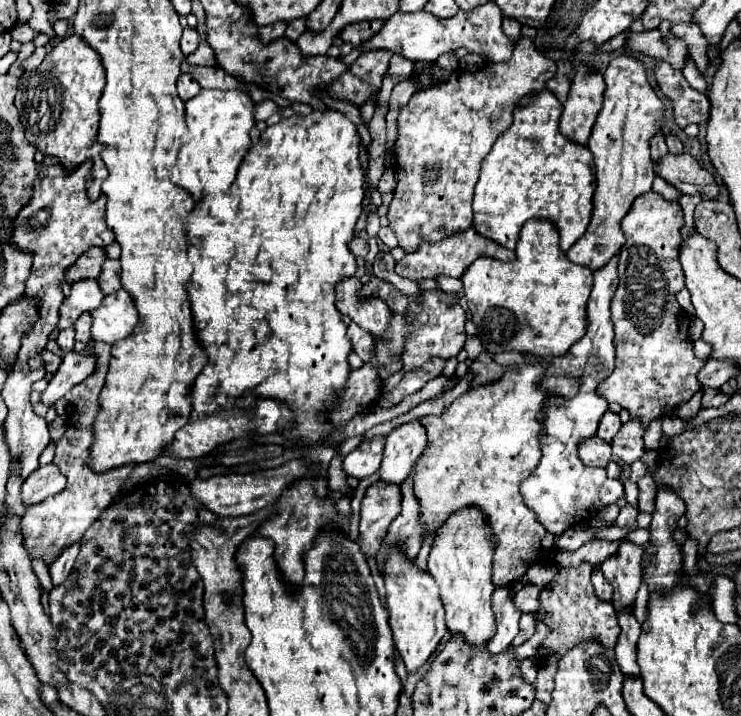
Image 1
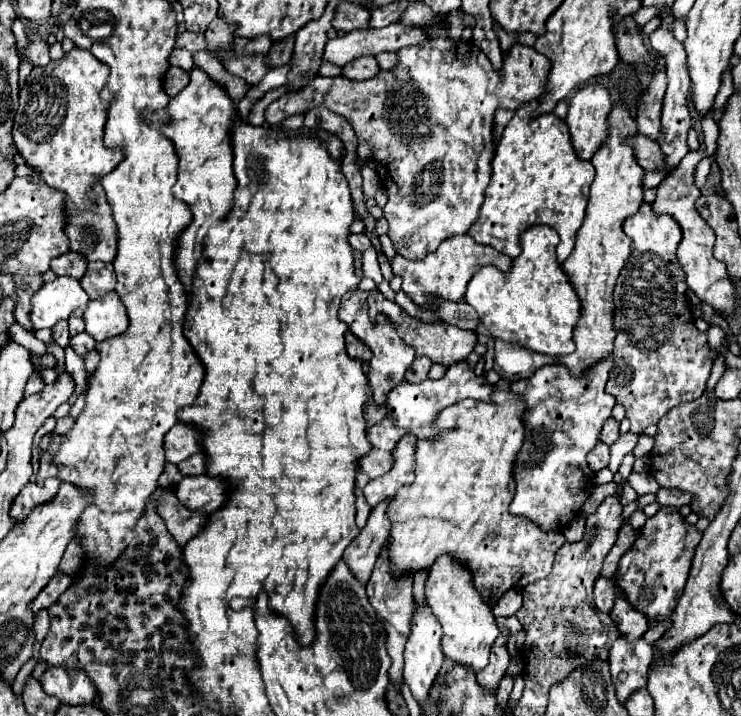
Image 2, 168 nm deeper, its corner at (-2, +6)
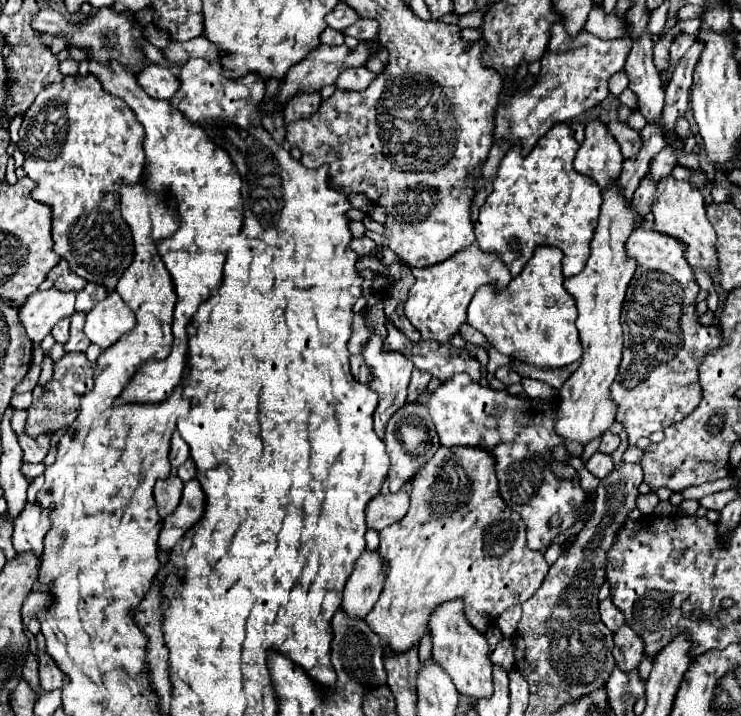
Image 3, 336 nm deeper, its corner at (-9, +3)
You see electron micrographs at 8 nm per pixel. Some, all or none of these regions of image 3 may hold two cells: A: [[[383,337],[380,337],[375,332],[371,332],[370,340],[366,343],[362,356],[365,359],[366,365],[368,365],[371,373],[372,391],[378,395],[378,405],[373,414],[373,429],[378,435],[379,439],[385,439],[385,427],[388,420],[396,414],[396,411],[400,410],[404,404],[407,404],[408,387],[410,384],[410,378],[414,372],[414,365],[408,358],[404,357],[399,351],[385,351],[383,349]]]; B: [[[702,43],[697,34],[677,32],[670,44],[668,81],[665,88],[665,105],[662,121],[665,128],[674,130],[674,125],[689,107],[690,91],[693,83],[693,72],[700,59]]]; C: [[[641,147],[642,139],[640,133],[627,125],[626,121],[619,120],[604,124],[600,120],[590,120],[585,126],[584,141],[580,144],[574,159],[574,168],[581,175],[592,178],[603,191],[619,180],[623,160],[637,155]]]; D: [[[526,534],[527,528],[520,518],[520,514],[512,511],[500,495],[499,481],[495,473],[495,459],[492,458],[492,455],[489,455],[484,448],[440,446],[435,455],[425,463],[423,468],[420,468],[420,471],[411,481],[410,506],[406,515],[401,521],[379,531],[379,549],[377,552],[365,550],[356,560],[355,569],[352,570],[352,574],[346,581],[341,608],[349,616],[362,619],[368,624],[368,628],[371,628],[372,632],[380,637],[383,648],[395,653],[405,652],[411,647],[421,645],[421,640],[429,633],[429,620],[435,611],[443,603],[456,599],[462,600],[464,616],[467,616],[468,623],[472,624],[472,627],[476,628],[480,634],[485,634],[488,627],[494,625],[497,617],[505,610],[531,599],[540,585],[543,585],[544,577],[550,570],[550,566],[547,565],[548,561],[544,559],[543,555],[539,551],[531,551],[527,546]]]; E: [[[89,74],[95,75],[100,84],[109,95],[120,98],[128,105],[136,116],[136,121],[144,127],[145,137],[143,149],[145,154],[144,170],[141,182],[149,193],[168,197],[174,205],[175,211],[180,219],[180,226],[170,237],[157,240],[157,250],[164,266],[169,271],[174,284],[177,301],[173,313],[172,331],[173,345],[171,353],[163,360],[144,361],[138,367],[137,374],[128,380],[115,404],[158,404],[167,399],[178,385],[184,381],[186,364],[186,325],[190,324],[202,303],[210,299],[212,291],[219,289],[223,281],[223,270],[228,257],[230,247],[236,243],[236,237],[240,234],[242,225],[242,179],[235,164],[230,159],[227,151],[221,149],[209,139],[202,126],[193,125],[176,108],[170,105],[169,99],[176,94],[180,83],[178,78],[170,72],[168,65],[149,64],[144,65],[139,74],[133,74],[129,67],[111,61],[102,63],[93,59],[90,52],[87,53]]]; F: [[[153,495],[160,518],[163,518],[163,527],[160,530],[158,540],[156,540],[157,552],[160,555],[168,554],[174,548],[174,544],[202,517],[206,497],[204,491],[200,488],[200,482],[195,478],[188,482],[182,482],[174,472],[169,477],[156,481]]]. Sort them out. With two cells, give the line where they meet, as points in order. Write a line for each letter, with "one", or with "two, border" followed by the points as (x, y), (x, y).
A: one
B: two, border (697, 41), (679, 58), (668, 79)
C: two, border (605, 124), (607, 132), (616, 141), (624, 159)
D: two, border (377, 552), (381, 561), (386, 566), (383, 585), (377, 600), (363, 620)
E: two, border (136, 74), (137, 82), (152, 97), (168, 100)
F: two, border (184, 482), (181, 496), (175, 509), (162, 517)

